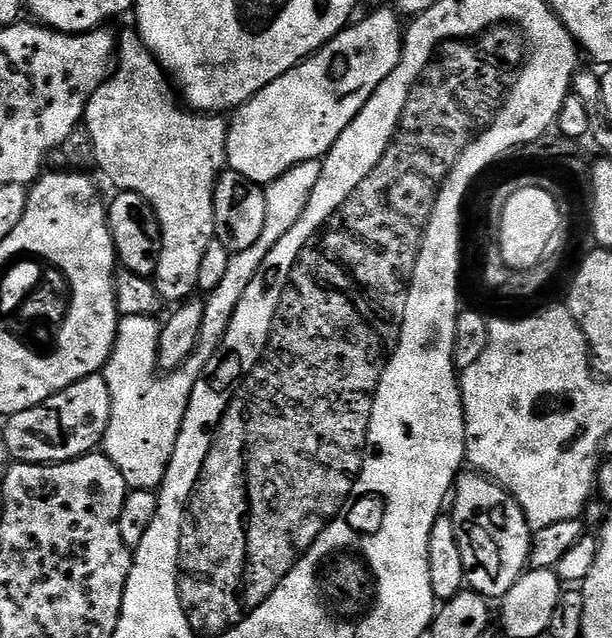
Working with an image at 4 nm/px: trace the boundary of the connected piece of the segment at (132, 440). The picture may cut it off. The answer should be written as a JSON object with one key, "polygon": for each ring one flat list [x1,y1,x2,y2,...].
{"polygon":[[319,159,304,161,264,187,266,221,262,225,262,233,250,249,230,254,230,265,226,265,222,285,218,285,218,289,204,299,204,320,198,345,178,370,160,372,158,343,161,324,153,316,126,316,116,326,116,340,102,372,110,389,110,421,104,434,102,451,110,461,114,461,114,465,118,465,118,473,122,473,131,490,156,491,164,482,194,385,211,363,213,355,219,351,226,329,234,317,234,309,238,309,242,293,246,293,258,269,262,269,262,261,270,257,270,249,274,249,274,245,278,245,278,241,282,241,282,237,298,225,302,213,306,213,310,193,314,193,314,185,318,185,323,168,323,162]]}

